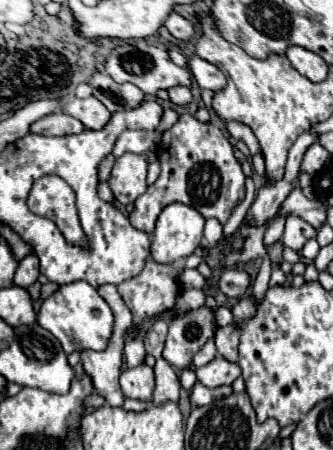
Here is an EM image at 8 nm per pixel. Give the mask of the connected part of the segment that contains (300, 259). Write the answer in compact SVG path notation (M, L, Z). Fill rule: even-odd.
M284 247L284 261L288 261L290 265L294 265L294 263L312 265L312 259L306 259L302 253L296 253L294 249L288 249L288 247Z

